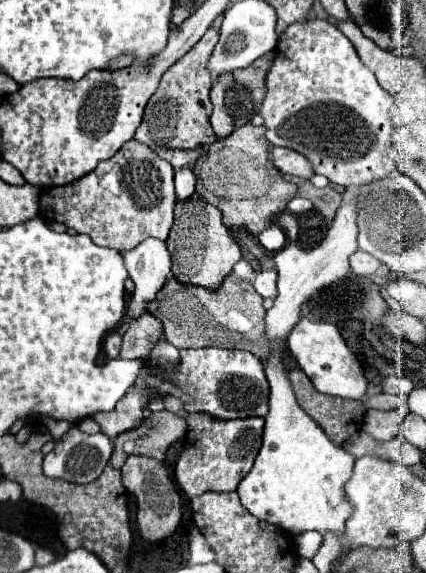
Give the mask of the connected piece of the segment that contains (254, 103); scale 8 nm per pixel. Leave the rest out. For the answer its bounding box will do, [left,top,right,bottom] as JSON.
[211,52,275,138]

